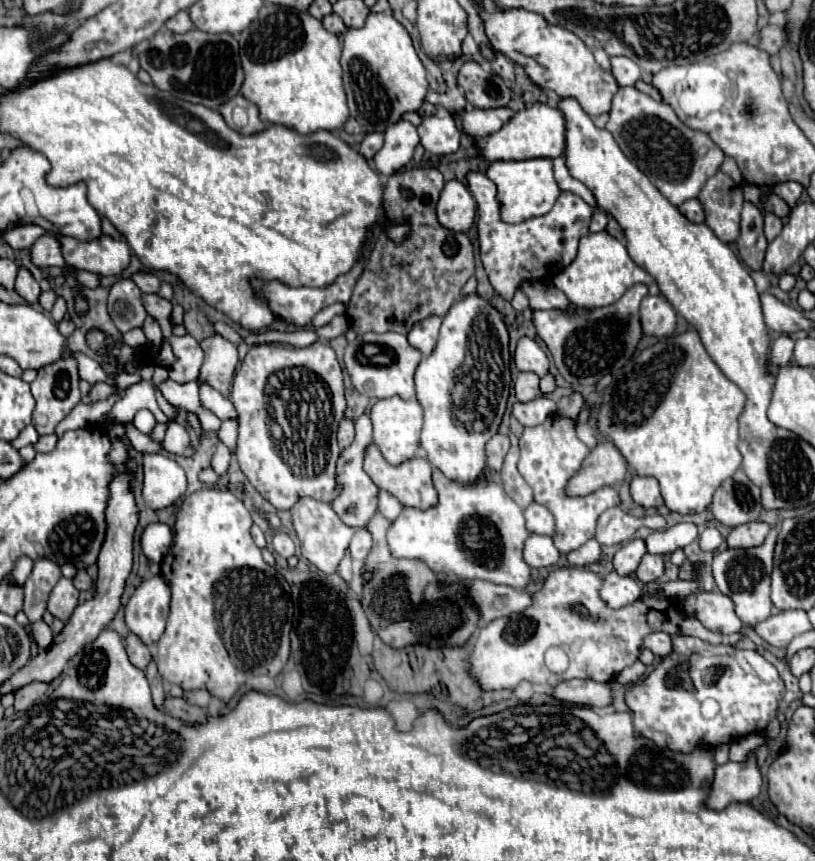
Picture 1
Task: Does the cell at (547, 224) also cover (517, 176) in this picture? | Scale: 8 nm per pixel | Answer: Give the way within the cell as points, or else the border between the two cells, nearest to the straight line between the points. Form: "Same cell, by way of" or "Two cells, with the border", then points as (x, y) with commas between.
Two cells, with the border (515, 224), (545, 215), (552, 209), (556, 199), (561, 194)

